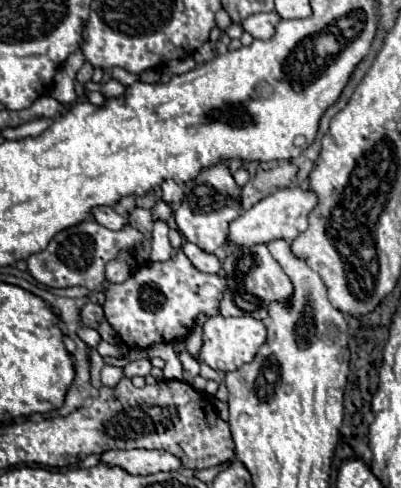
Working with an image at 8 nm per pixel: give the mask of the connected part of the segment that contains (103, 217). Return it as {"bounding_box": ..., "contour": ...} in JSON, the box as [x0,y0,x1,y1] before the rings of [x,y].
{"bounding_box":[93,207,129,231],"contour":[[[97,207],[97,209],[93,211],[93,215],[95,215],[95,221],[97,221],[97,223],[101,223],[103,227],[107,227],[107,229],[111,229],[111,231],[121,231],[123,227],[129,225],[127,217],[121,217],[121,215],[115,213],[111,207]]]}

